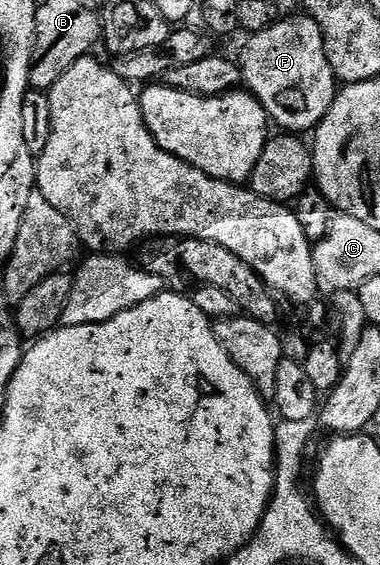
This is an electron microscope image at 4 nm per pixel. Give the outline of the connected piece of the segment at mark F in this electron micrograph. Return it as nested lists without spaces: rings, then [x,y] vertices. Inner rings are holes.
[[[308,16],[300,17],[286,17],[284,20],[278,20],[271,28],[252,35],[248,39],[249,47],[245,50],[245,62],[243,61],[243,82],[248,93],[258,98],[270,119],[276,125],[278,122],[280,129],[285,132],[305,132],[301,130],[312,131],[316,128],[327,116],[331,104],[337,99],[339,89],[337,77],[327,60],[325,41],[317,21]]]

